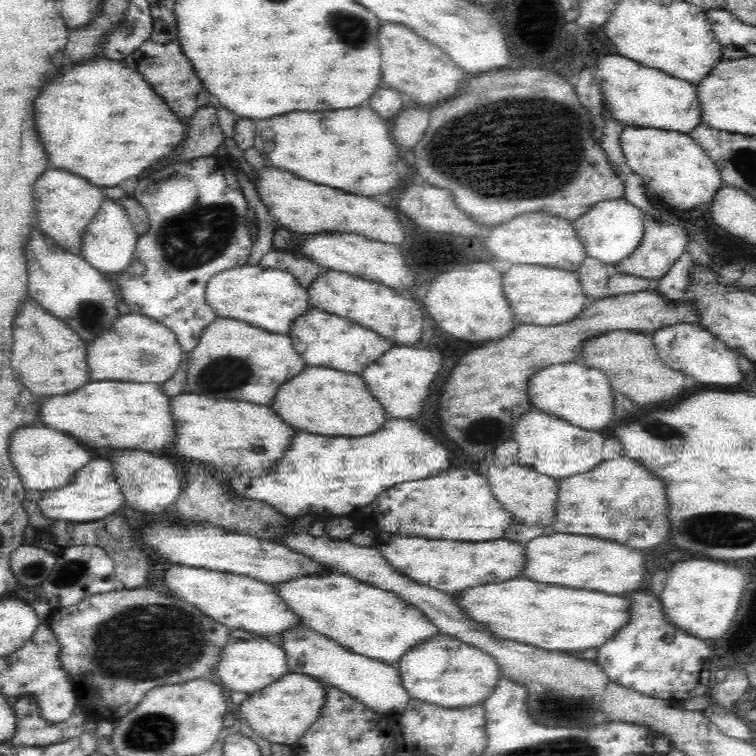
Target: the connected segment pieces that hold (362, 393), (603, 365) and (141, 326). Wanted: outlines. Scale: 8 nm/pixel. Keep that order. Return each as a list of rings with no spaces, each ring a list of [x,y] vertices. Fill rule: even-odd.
[[[320,366],[304,368],[300,374],[296,374],[288,382],[284,382],[267,406],[288,426],[292,426],[294,429],[304,428],[310,433],[319,433],[324,436],[364,436],[365,433],[374,432],[376,428],[382,428],[382,424],[384,424],[382,406],[372,398],[366,384],[356,374],[346,374],[340,370],[320,368]]]
[[[616,329],[610,332],[597,333],[596,336],[585,337],[580,342],[577,360],[589,368],[597,368],[610,381],[613,390],[625,394],[636,404],[657,406],[670,402],[670,398],[678,399],[690,382],[684,373],[670,368],[656,354],[653,338],[632,329]]]
[[[124,314],[122,318],[114,318],[114,322],[108,328],[102,328],[100,334],[86,344],[86,370],[90,381],[116,380],[129,383],[152,383],[162,384],[172,378],[172,374],[179,369],[181,363],[181,348],[176,342],[172,331],[168,330],[161,322],[141,314]]]

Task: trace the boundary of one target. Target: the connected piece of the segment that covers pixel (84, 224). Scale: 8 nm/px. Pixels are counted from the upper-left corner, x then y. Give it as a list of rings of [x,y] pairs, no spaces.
[[[58,168],[45,170],[46,172],[41,172],[33,190],[35,215],[38,217],[40,229],[48,233],[62,249],[79,255],[84,232],[104,202],[100,188],[90,184],[82,176],[66,170],[58,170]]]

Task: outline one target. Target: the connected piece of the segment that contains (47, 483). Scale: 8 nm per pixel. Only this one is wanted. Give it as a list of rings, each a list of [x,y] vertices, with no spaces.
[[[22,424],[8,436],[8,462],[20,477],[23,490],[39,490],[60,488],[68,484],[70,476],[90,461],[90,453],[76,439],[63,432],[36,424]]]

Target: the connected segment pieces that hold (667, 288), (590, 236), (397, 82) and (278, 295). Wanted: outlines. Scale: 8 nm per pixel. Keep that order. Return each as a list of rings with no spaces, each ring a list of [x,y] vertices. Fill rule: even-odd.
[[[683,253],[654,286],[655,294],[668,305],[684,304],[681,289],[684,289],[684,274],[688,264],[696,263],[688,253]]]
[[[622,197],[616,200],[600,200],[592,204],[572,222],[572,229],[580,243],[584,245],[586,257],[611,266],[629,256],[637,248],[643,236],[644,222],[645,218],[640,209]]]
[[[382,22],[379,24],[378,46],[382,56],[382,82],[396,88],[418,104],[432,104],[445,100],[461,87],[462,70],[440,47],[421,37],[404,25]]]
[[[240,266],[216,272],[206,280],[205,300],[210,308],[216,310],[218,317],[244,320],[256,328],[280,334],[286,334],[288,324],[308,308],[307,292],[298,286],[292,274],[262,266]]]

